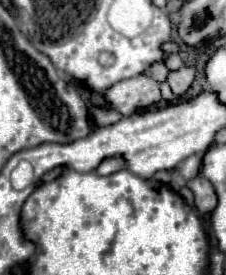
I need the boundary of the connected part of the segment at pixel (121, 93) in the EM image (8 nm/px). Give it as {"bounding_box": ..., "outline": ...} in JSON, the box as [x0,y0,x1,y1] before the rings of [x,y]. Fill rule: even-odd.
{"bounding_box":[105,74,161,116],"outline":[[[139,74],[129,80],[121,80],[105,92],[105,100],[111,108],[123,116],[135,114],[161,100],[159,84],[149,74]]]}

